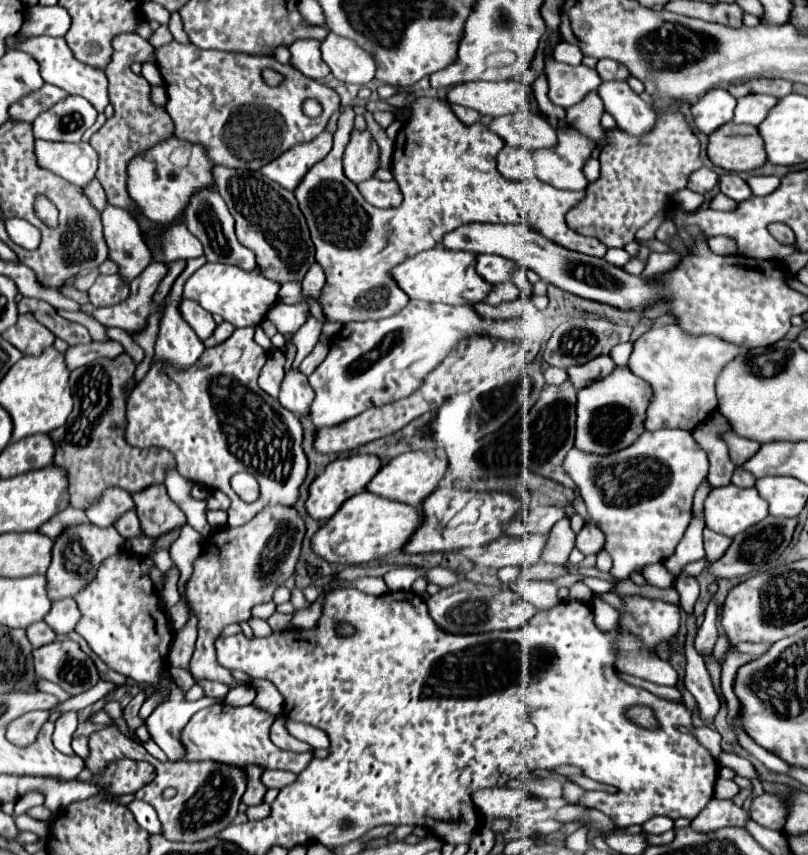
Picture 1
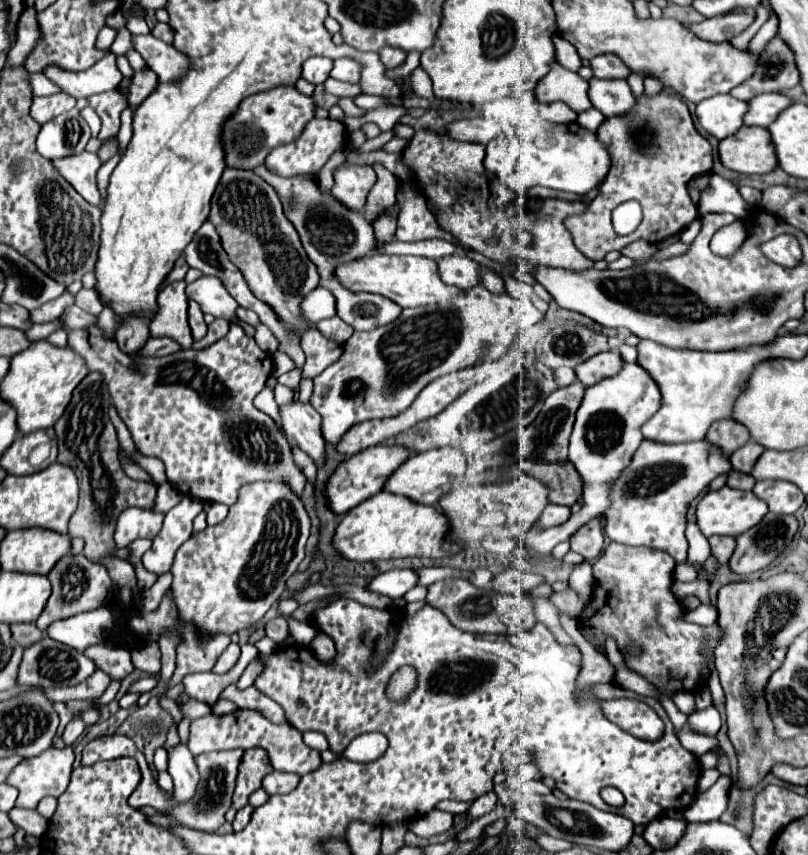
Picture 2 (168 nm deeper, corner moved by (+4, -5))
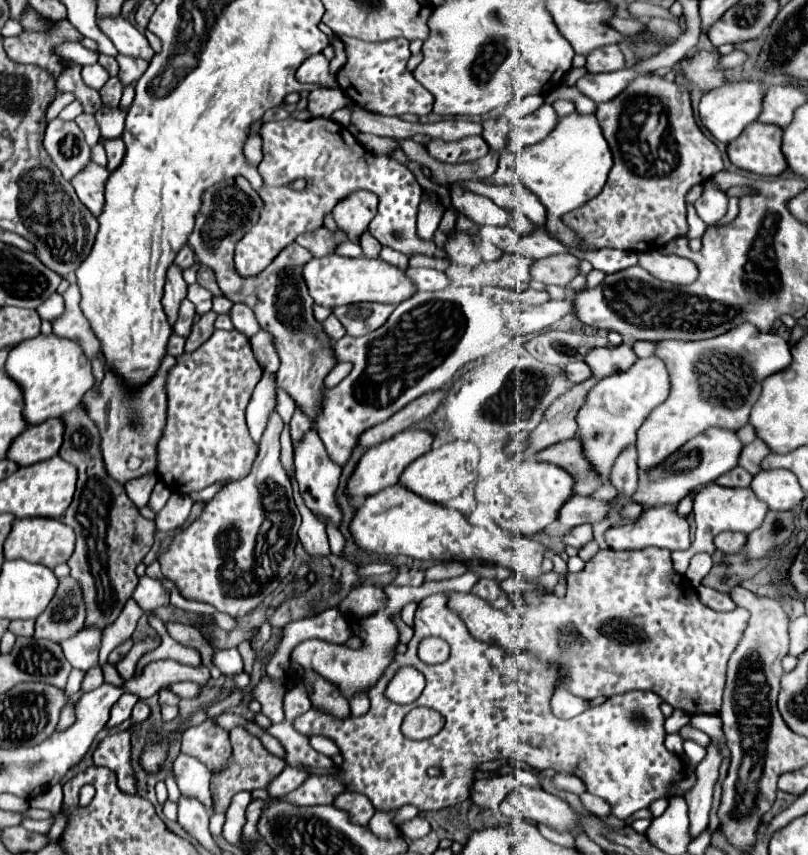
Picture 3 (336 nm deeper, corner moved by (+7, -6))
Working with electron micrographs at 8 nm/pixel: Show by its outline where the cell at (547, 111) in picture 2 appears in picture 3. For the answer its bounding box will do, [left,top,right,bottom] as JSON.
[506,103,558,151]

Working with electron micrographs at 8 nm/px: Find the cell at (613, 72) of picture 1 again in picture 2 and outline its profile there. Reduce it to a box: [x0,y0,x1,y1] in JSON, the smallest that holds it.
[591,54,631,78]

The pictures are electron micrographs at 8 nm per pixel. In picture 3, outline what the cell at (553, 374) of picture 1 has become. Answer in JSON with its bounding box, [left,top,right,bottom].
[564,361,592,383]

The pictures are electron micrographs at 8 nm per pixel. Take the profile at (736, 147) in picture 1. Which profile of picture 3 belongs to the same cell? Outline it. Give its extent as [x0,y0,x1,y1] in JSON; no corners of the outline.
[728,121,786,177]

